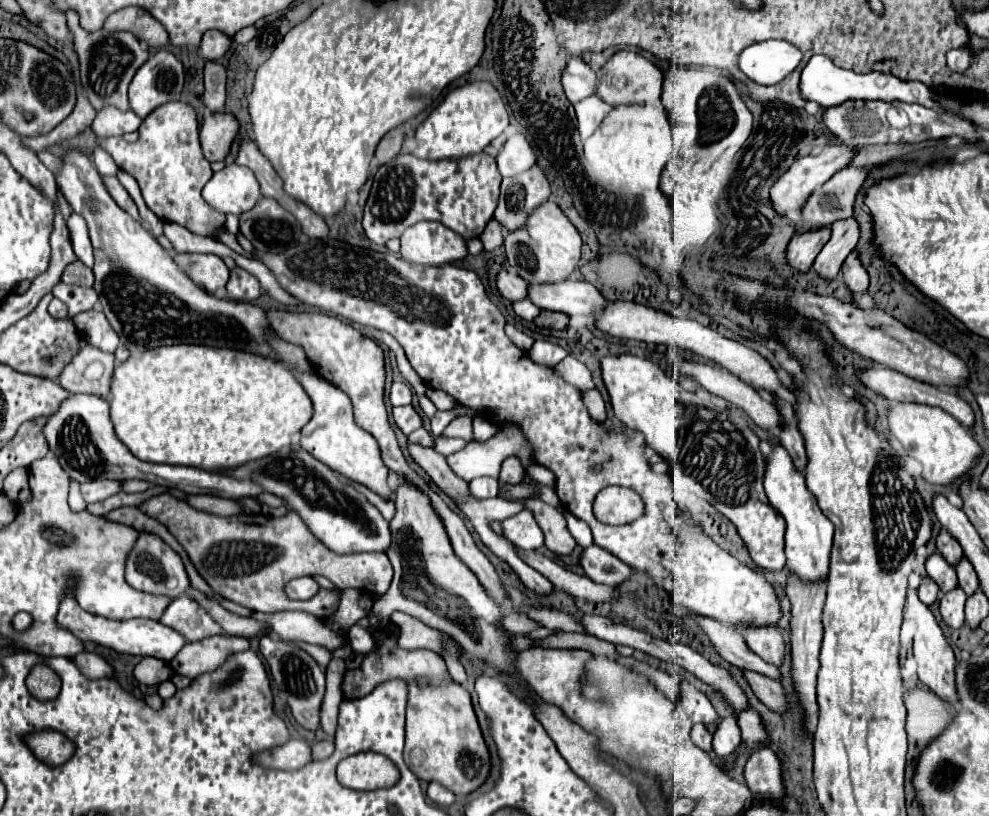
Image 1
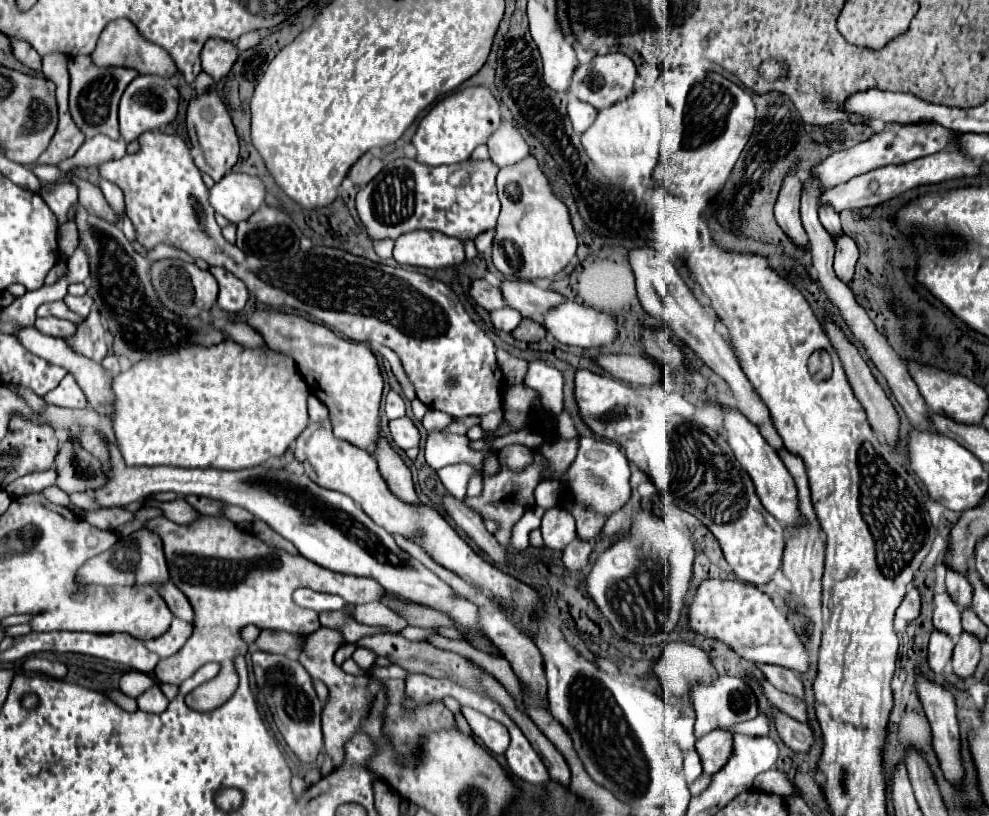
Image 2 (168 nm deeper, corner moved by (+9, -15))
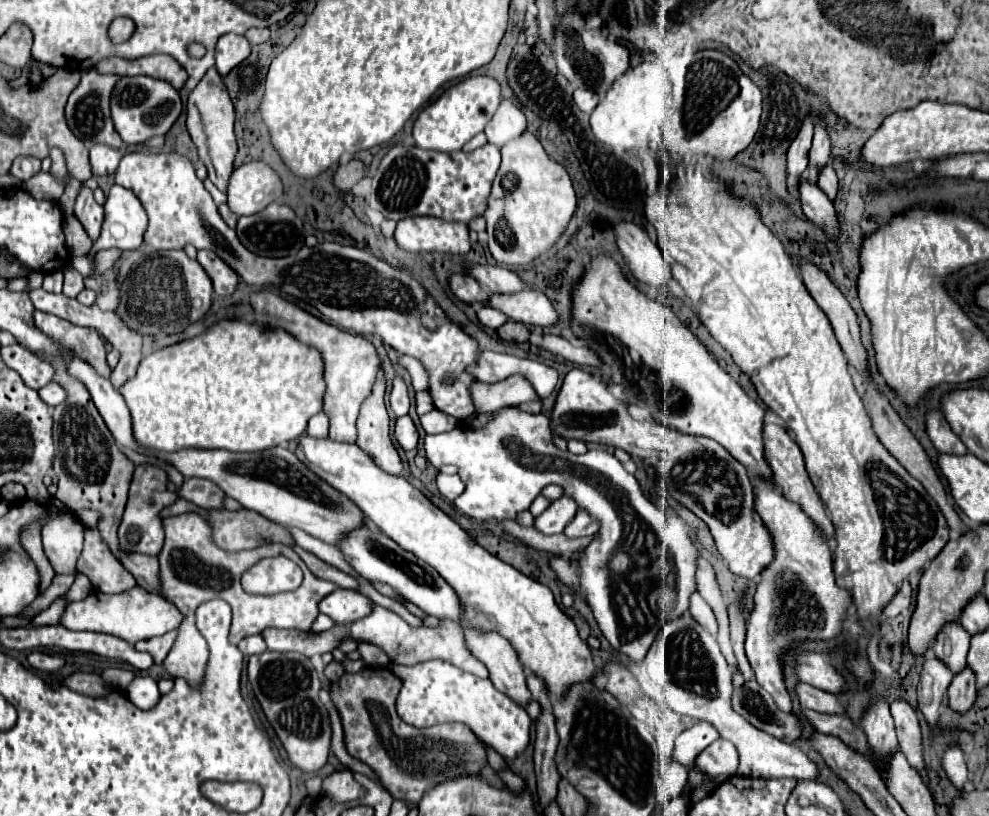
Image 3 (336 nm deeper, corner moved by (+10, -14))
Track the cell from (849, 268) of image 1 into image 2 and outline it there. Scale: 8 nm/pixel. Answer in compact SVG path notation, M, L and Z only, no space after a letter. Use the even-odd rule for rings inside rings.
M845 234L839 238L839 242L835 242L835 246L837 246L837 252L835 252L835 274L843 282L847 282L853 276L853 272L855 272L859 250L857 250L857 244Z

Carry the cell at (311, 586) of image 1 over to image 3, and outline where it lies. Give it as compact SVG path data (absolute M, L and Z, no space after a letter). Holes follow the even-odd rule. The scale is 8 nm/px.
M336 589L320 601L320 613L332 617L340 625L366 617L370 613L370 599L352 589Z

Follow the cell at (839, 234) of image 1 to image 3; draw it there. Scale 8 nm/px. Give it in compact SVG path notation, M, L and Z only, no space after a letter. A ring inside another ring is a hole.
M830 165L820 171L818 187L826 193L826 197L828 197L830 201L836 199L836 193L838 193L838 177L836 177L836 171L834 171Z

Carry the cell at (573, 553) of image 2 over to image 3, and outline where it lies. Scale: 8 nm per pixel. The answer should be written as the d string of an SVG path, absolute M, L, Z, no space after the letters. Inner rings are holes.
M578 511L576 517L568 523L568 527L564 529L564 535L568 539L578 539L578 537L592 537L598 529L598 523L594 519L590 519L588 513Z

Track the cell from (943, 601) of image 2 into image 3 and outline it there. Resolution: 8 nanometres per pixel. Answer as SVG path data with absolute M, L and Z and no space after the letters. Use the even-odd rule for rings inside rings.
M960 621L944 623L932 645L934 655L942 659L952 673L958 673L966 665L966 653L970 647L970 635L966 635L966 629L960 625Z

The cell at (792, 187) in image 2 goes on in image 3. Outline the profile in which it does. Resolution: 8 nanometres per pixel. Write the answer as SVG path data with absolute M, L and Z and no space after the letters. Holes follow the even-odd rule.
M806 117L798 137L792 141L792 145L788 149L788 155L786 155L786 183L788 183L788 193L790 195L798 193L800 179L806 171L808 151L810 151L810 143L812 143L812 129L814 129L814 123L812 123L810 117Z

